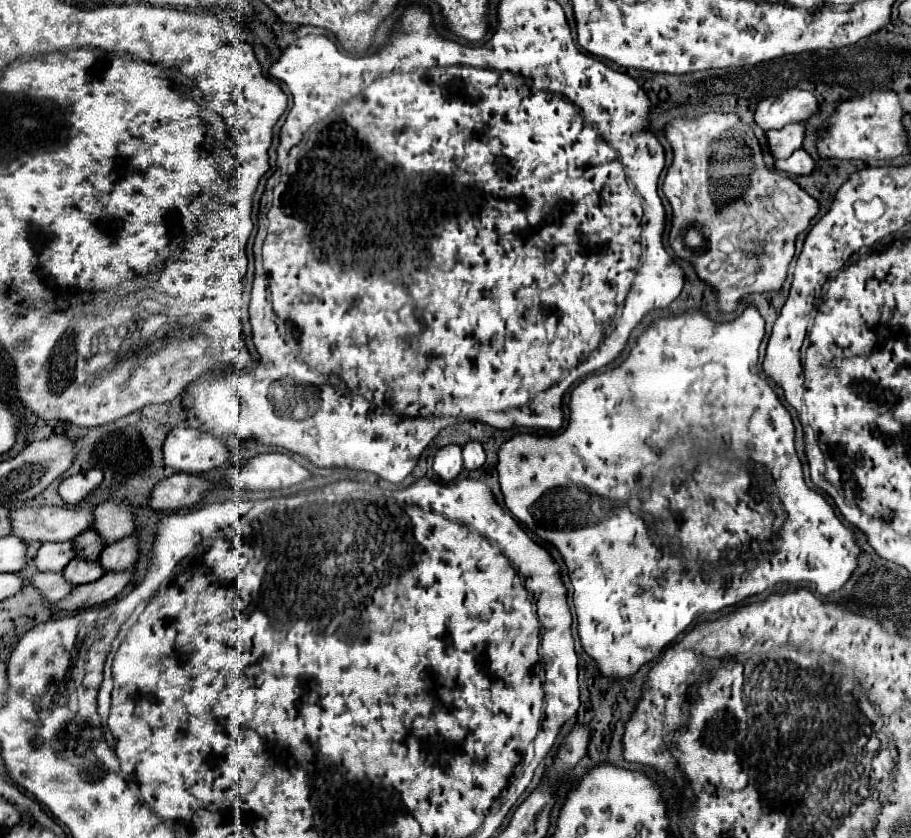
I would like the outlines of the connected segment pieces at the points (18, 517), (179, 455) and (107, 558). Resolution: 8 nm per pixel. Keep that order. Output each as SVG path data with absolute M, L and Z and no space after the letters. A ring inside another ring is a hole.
M90 497L84 501L84 505L62 505L62 507L34 507L34 505L24 505L16 511L10 513L12 517L12 527L18 537L24 541L68 541L78 537L82 531L90 529L94 525L94 503L90 503Z
M176 427L164 441L164 461L176 471L206 473L230 459L226 441L192 427Z
M128 535L128 537L104 547L104 553L100 555L100 563L106 571L128 569L136 563L138 553L140 553L140 539L136 535Z

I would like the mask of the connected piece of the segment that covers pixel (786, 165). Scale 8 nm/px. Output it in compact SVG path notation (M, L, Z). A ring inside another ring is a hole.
M798 149L788 159L776 161L776 169L790 175L810 175L814 171L814 159L804 149Z

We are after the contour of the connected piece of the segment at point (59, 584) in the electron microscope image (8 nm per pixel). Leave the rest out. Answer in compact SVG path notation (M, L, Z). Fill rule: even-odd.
M40 571L32 577L32 583L36 589L40 589L40 593L52 601L52 603L58 603L62 601L64 597L68 597L74 589L72 583L66 581L64 573L54 573L54 571Z

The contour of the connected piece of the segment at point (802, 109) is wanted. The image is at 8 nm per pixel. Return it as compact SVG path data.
M790 89L758 103L754 119L764 129L782 129L788 123L804 123L818 113L818 101L810 91Z

